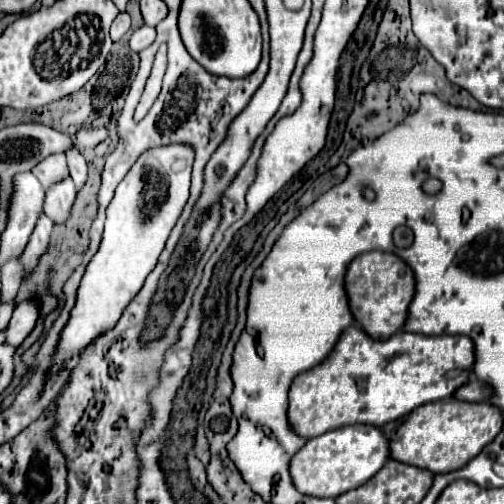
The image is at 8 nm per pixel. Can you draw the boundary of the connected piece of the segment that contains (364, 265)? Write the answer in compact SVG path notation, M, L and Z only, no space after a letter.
M370 251L358 255L346 273L346 293L350 299L350 309L356 321L370 333L374 339L388 339L400 331L408 319L408 309L414 299L416 279L414 271L394 253L388 251Z

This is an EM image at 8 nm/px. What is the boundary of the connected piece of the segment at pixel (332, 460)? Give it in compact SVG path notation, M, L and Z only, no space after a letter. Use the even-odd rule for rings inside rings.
M350 425L328 431L320 437L310 439L290 463L290 475L294 477L296 489L314 497L338 497L344 491L356 489L374 477L390 459L388 439L382 427L376 425Z

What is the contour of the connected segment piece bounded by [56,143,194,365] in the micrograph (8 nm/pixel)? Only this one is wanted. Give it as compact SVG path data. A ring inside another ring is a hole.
M186 143L160 145L144 151L122 179L112 203L106 209L106 227L100 249L86 267L78 289L76 307L72 309L70 321L62 331L56 365L66 363L100 333L114 327L122 315L122 309L140 291L188 201L192 163L194 147ZM158 177L166 185L164 193L158 193Z

